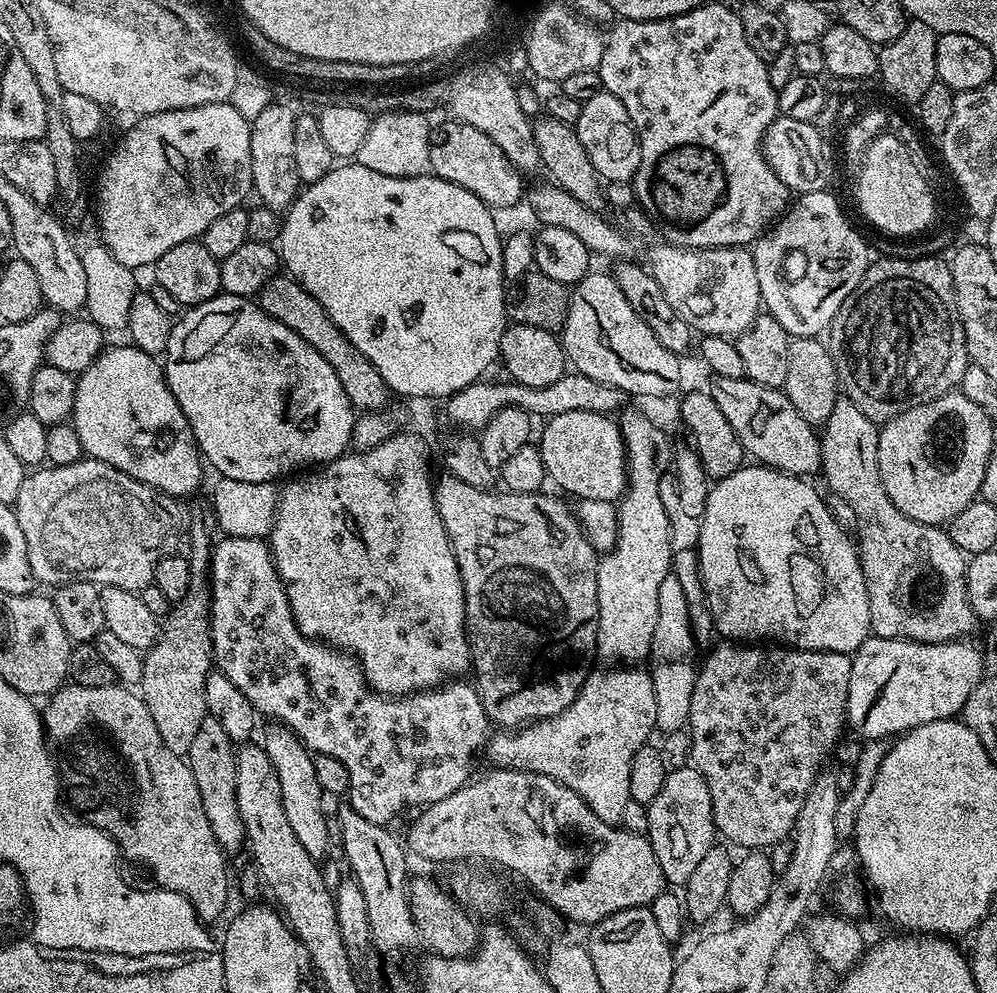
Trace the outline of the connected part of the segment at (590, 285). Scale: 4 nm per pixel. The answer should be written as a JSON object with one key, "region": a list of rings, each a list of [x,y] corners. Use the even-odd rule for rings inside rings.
{"region":[[[589,271],[571,289],[562,343],[567,363],[575,371],[586,378],[598,378],[603,384],[618,386],[633,397],[668,396],[681,391],[681,357],[666,350],[666,346],[654,338],[654,330],[634,314],[630,302],[622,298],[616,279],[607,271]]]}

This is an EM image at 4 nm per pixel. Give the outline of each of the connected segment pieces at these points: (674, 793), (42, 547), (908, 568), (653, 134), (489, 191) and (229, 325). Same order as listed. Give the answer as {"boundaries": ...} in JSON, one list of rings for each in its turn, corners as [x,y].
{"boundaries":[[[[691,766],[673,767],[669,771],[666,782],[662,782],[662,790],[658,790],[658,798],[647,805],[648,840],[652,843],[654,858],[658,858],[658,866],[662,866],[665,881],[672,886],[683,886],[694,874],[698,861],[706,854],[706,850],[714,847],[718,840],[716,823],[712,817],[710,790]]],[[[82,458],[70,466],[44,466],[39,470],[29,471],[25,475],[22,486],[18,489],[18,498],[14,502],[14,511],[18,518],[18,526],[22,526],[22,538],[26,538],[26,554],[30,558],[33,581],[40,583],[41,580],[44,584],[59,586],[68,584],[72,580],[85,580],[97,586],[105,584],[122,586],[122,590],[140,593],[145,587],[152,584],[152,575],[158,566],[158,562],[162,558],[173,555],[179,549],[176,547],[182,544],[182,536],[180,540],[180,508],[176,504],[179,503],[173,497],[167,496],[164,492],[159,492],[157,488],[151,488],[134,478],[130,478],[130,474],[126,474],[101,460]]],[[[847,398],[836,401],[830,418],[822,426],[820,436],[820,472],[828,488],[852,511],[856,519],[855,539],[858,541],[860,565],[870,598],[872,632],[882,638],[913,640],[923,644],[947,644],[968,638],[975,630],[978,619],[971,608],[967,594],[967,568],[965,553],[954,546],[943,527],[914,522],[890,502],[880,481],[878,470],[878,438],[880,428],[875,420],[866,418],[858,406]]],[[[709,2],[706,6],[698,6],[689,12],[661,20],[620,18],[608,29],[610,30],[606,32],[602,62],[598,71],[602,78],[603,91],[614,94],[614,98],[618,98],[622,106],[626,106],[626,114],[630,114],[632,126],[640,141],[640,165],[636,176],[630,181],[635,203],[661,225],[669,224],[670,227],[677,228],[680,232],[670,233],[666,236],[666,240],[667,243],[676,244],[680,248],[739,248],[751,245],[789,207],[790,193],[787,186],[778,178],[778,174],[774,174],[771,166],[764,161],[762,151],[766,130],[776,121],[778,115],[778,109],[776,109],[778,89],[770,86],[767,63],[759,53],[750,48],[747,42],[739,11],[735,7],[732,9],[724,4]]],[[[463,122],[455,123],[446,125],[441,132],[437,131],[433,135],[430,146],[431,175],[470,190],[470,194],[477,196],[493,210],[512,208],[519,200],[521,203],[526,196],[522,173],[482,130]]],[[[218,294],[206,302],[189,307],[173,323],[168,349],[164,351],[162,357],[162,367],[164,377],[168,379],[168,388],[174,394],[178,406],[182,406],[182,414],[186,414],[186,422],[190,422],[190,430],[194,434],[196,445],[200,448],[201,457],[209,465],[212,463],[220,471],[219,475],[223,479],[267,484],[279,481],[279,476],[288,478],[301,470],[308,470],[313,466],[323,466],[328,461],[336,460],[349,451],[352,442],[354,409],[352,403],[346,398],[346,390],[342,390],[342,382],[338,382],[338,374],[330,366],[330,362],[326,362],[326,358],[322,358],[322,354],[318,354],[318,350],[314,350],[314,346],[310,346],[310,342],[306,342],[301,336],[294,334],[294,330],[282,326],[282,322],[267,316],[255,299],[247,296]]]]}

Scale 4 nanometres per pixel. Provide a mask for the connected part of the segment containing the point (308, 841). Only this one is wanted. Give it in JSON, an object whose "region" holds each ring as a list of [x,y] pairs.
{"region":[[[286,726],[273,727],[273,732],[268,732],[262,741],[264,753],[274,762],[274,770],[278,774],[278,786],[282,786],[282,807],[286,809],[286,819],[294,834],[298,834],[298,842],[306,854],[320,862],[328,852],[330,841],[330,821],[324,813],[324,800],[326,793],[318,782],[318,774],[314,774],[314,756],[300,739]]]}

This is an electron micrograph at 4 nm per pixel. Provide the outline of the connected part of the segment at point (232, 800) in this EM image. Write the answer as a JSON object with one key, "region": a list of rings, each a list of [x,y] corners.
{"region":[[[208,714],[186,755],[194,782],[198,782],[198,794],[202,794],[202,810],[206,810],[206,818],[210,818],[210,830],[214,830],[214,838],[228,854],[238,851],[240,847],[243,849],[246,844],[242,814],[238,814],[236,753],[237,749],[223,730],[222,722]]]}

